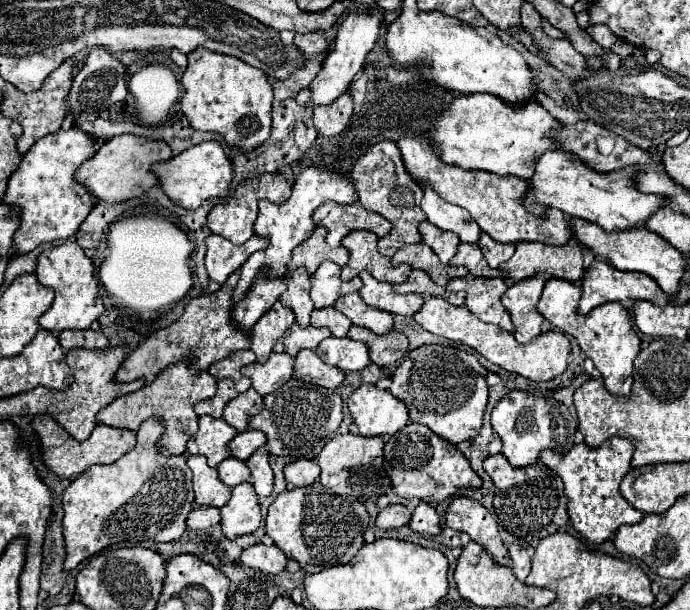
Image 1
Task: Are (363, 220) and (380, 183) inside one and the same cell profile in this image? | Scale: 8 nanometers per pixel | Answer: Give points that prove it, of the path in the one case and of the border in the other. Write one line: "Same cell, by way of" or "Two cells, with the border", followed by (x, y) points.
Two cells, with the border (357, 202), (364, 209), (380, 214), (392, 224), (391, 233), (388, 233), (384, 238), (379, 238)

